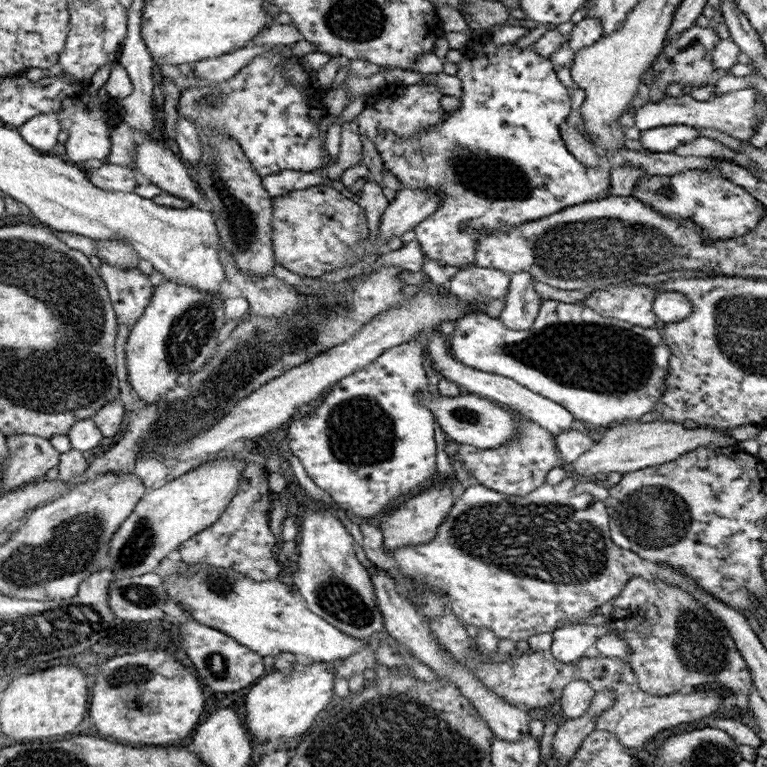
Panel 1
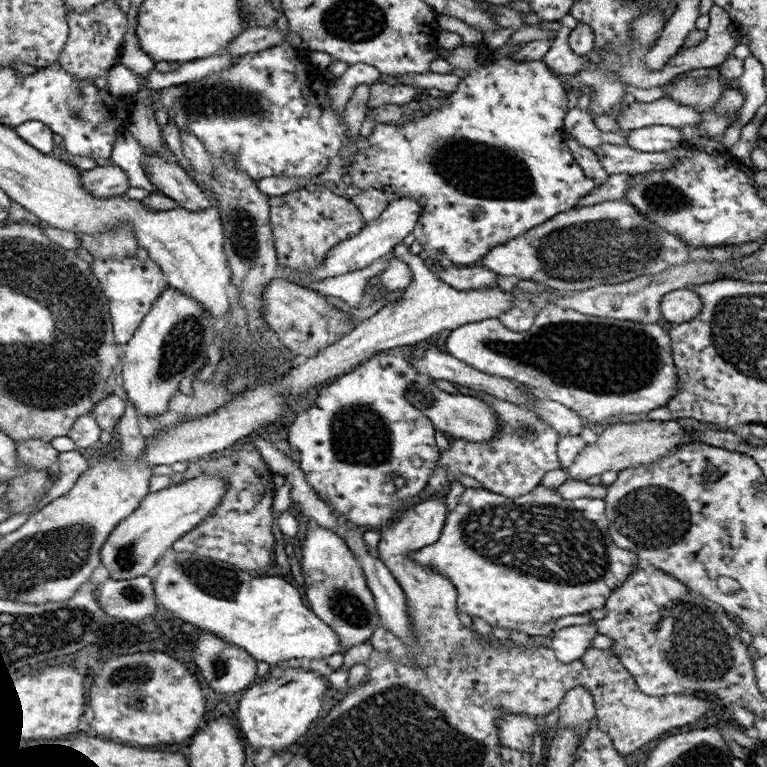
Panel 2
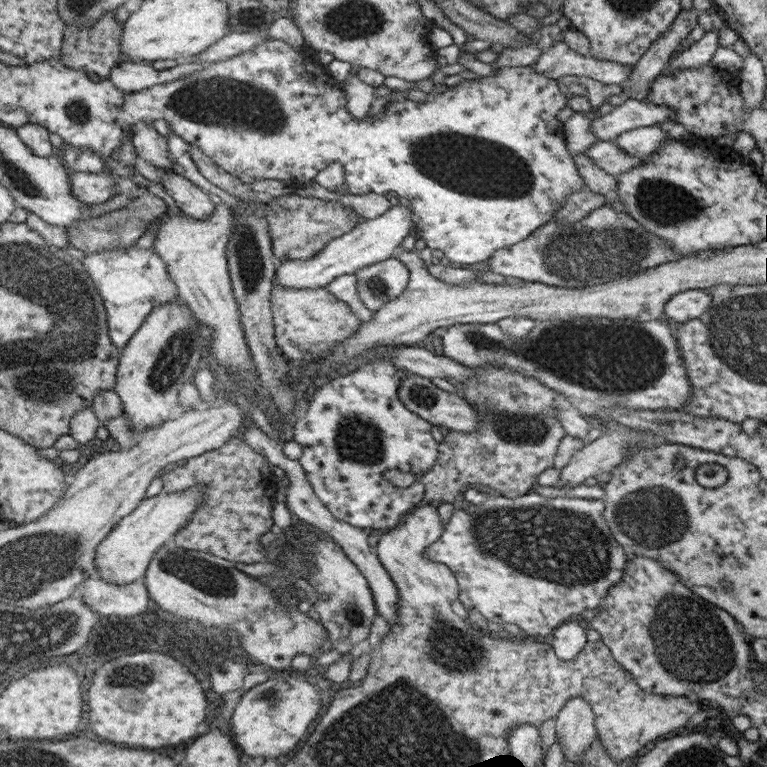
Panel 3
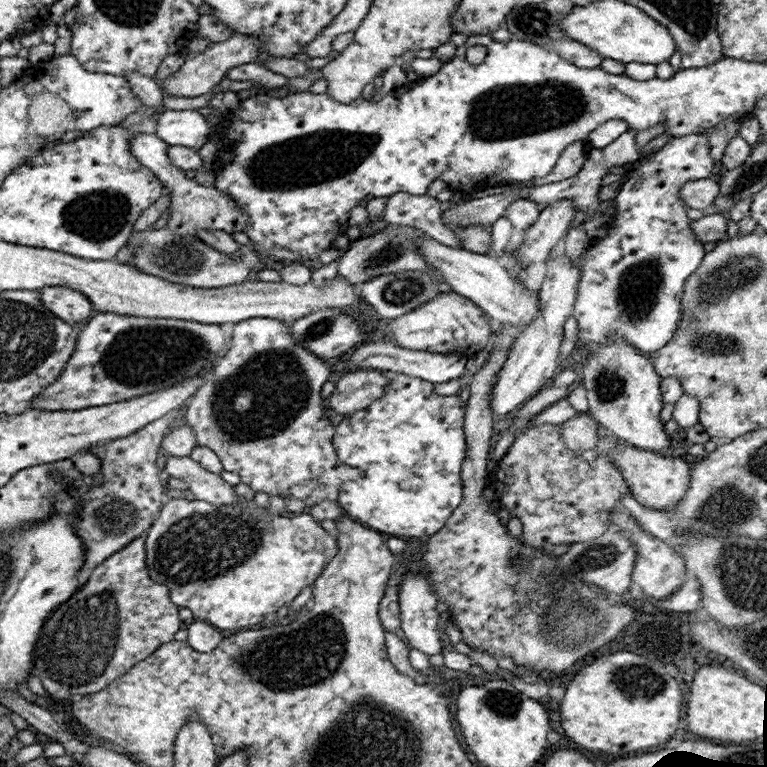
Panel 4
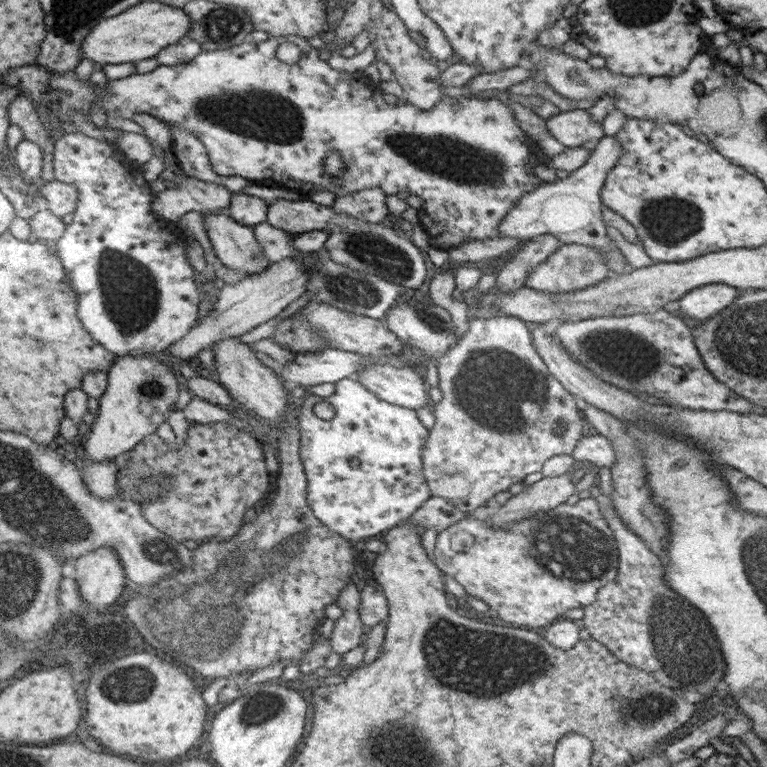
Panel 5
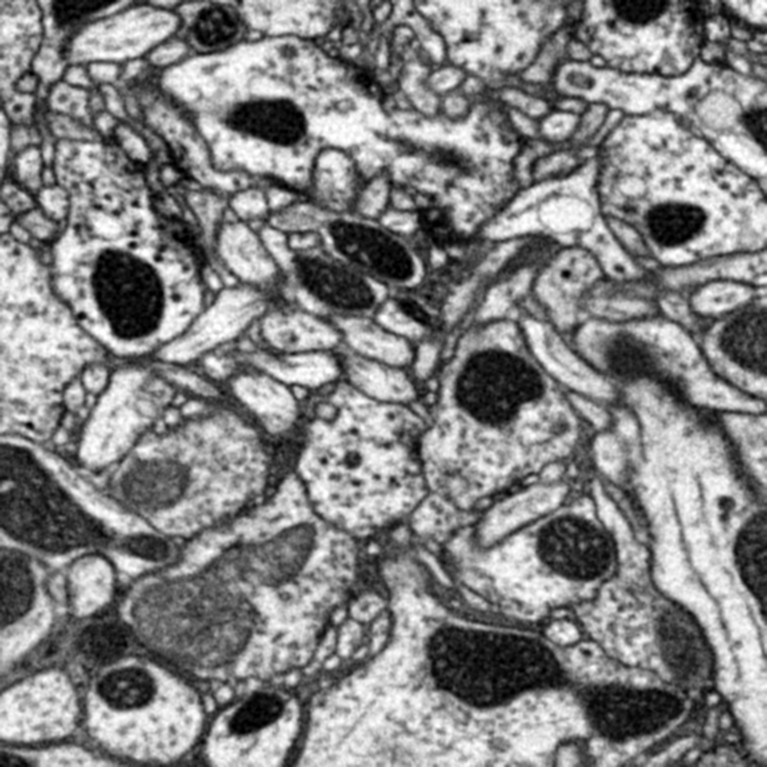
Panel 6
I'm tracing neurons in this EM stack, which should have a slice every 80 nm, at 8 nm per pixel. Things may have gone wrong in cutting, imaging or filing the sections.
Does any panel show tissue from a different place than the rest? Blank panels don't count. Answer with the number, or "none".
none

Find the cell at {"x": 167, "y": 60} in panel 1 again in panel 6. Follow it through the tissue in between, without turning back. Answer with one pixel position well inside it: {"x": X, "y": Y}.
{"x": 135, "y": 33}

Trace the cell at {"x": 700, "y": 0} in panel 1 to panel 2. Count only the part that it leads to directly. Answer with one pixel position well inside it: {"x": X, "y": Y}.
{"x": 677, "y": 27}

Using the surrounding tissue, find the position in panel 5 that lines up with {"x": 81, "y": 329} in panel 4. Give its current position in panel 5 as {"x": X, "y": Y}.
{"x": 685, "y": 329}

